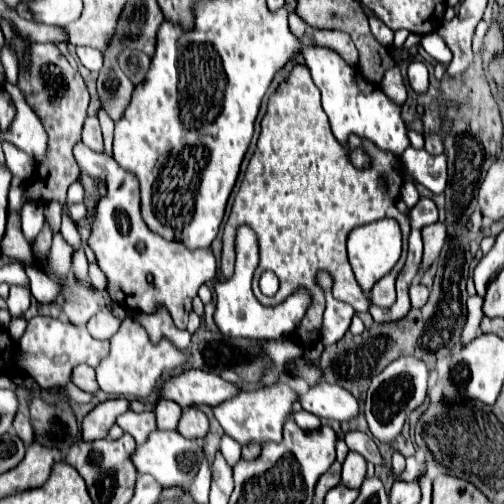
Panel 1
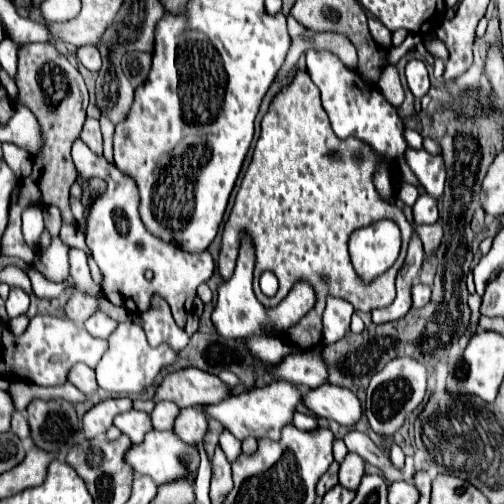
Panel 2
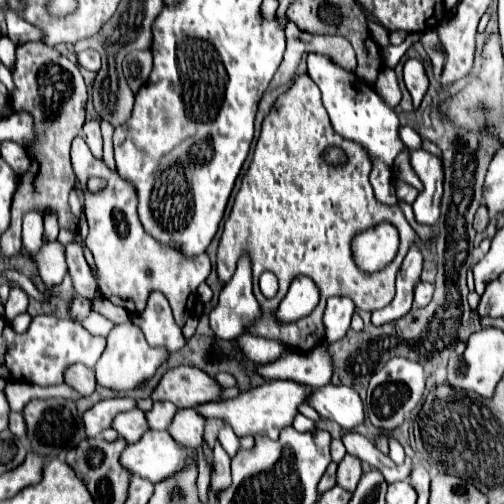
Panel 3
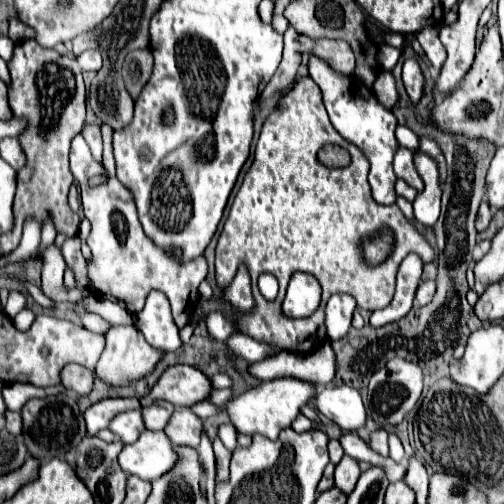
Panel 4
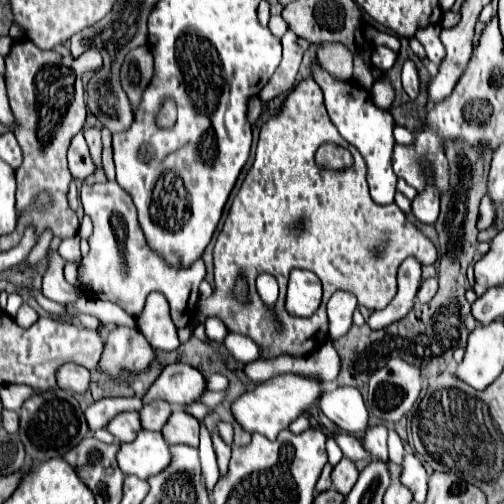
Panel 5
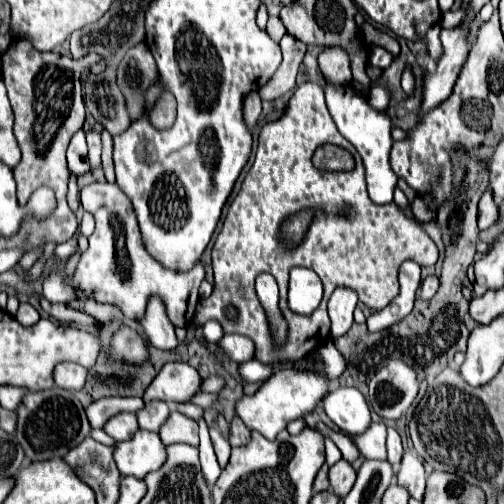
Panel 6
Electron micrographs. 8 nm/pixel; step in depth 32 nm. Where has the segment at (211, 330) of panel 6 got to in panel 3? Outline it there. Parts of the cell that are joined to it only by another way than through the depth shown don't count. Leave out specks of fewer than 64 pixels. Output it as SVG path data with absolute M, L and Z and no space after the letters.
M240 258L234 278L224 284L218 306L210 312L210 328L216 338L232 340L248 330L260 316L260 306L252 294L252 270L248 258Z

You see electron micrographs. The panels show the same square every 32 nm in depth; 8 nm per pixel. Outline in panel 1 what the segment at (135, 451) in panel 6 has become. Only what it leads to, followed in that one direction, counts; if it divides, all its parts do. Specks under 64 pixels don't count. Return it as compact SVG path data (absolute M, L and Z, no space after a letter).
M154 430L148 440L138 446L132 454L132 464L136 466L138 474L150 474L154 476L162 486L174 486L174 484L184 484L188 486L200 466L200 460L204 456L204 450L196 440L184 440L178 432L162 432Z

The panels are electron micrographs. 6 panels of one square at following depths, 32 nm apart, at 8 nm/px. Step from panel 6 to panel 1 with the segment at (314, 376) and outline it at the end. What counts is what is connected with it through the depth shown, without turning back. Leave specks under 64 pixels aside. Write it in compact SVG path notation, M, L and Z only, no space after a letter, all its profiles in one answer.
M276 382L272 386L264 386L252 392L240 392L232 400L226 400L224 404L214 406L212 412L214 412L214 418L222 424L224 432L230 434L234 440L238 440L242 446L248 444L250 440L256 440L258 444L266 440L280 442L282 426L292 416L292 404L296 400L298 400L298 394L286 382Z

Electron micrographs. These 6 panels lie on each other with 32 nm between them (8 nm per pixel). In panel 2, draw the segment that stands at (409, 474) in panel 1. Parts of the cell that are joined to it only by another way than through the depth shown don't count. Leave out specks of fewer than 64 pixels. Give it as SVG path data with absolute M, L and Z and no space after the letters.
M348 432L344 436L344 444L348 448L348 452L354 452L358 454L364 462L376 466L378 470L382 470L382 474L386 476L388 482L396 482L396 480L404 480L404 482L412 482L412 474L414 474L414 464L412 462L406 462L404 468L396 468L390 458L386 454L382 454L382 450L362 432Z

